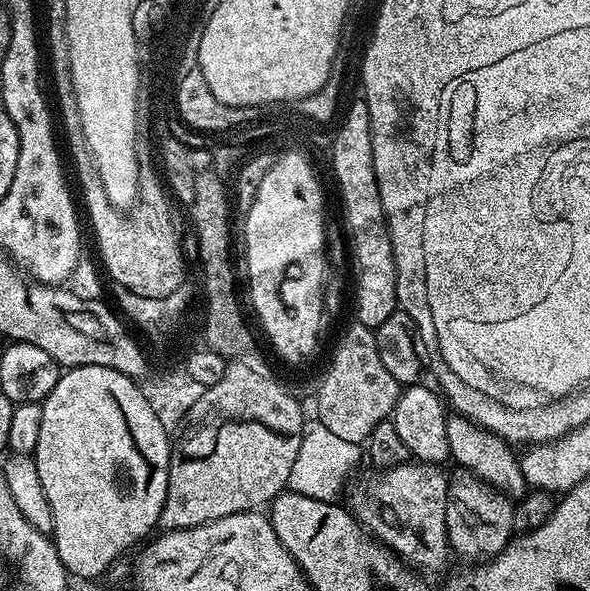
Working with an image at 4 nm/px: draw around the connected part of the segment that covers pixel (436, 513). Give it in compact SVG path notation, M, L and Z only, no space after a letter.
M408 460L390 466L388 470L376 469L363 482L363 491L355 498L353 513L363 523L364 530L388 546L393 554L398 554L408 566L416 571L428 570L435 574L447 562L449 543L447 540L447 487L449 474L442 465L433 462Z

